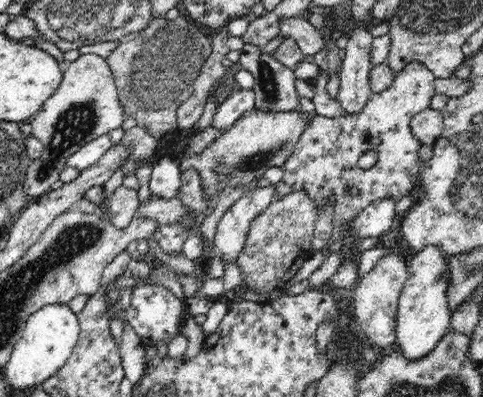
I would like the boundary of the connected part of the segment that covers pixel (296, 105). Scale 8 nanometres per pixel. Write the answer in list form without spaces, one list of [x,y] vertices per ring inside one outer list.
[[[244,44],[237,54],[242,68],[254,76],[257,111],[300,111],[299,94],[295,89],[295,73],[276,60],[263,47]]]

